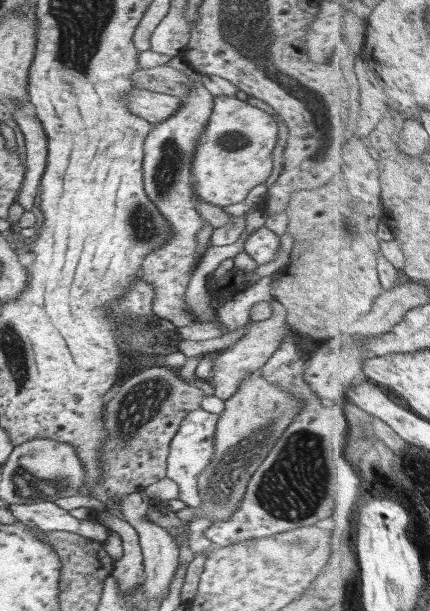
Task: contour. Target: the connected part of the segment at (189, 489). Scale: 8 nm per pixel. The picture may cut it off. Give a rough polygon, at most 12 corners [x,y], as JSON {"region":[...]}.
{"region":[[190,410],[169,446],[179,501],[202,508],[199,476],[215,455],[219,414]]}

